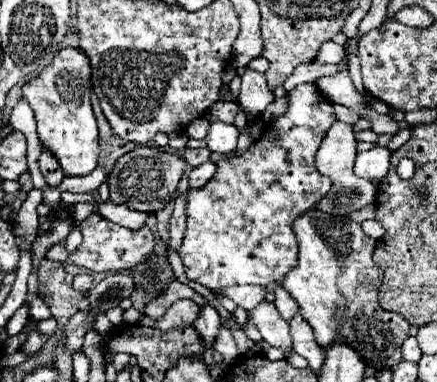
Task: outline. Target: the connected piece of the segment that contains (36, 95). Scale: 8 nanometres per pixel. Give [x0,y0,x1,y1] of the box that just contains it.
[23,47,99,177]

